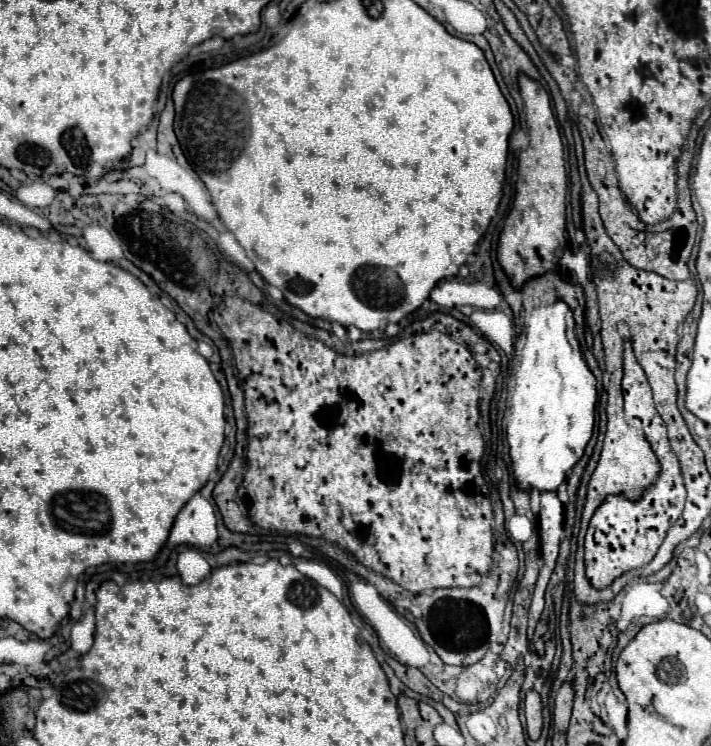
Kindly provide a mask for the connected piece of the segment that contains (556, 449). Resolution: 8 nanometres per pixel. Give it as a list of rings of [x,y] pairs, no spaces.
[[[548,288],[538,292],[538,299],[541,299],[545,293],[552,296],[550,302],[546,302],[541,306],[535,305],[531,309],[528,309],[527,313],[525,313],[525,309],[522,308],[522,315],[516,321],[517,332],[520,335],[517,336],[515,342],[512,371],[506,381],[508,391],[506,433],[508,444],[510,444],[510,458],[512,458],[516,482],[518,482],[520,488],[538,488],[540,492],[556,490],[556,488],[566,480],[568,470],[572,470],[572,466],[582,458],[584,448],[586,448],[586,444],[588,444],[588,440],[592,438],[592,432],[594,432],[594,410],[596,410],[596,398],[598,398],[598,392],[596,392],[596,378],[594,378],[594,374],[590,372],[590,368],[588,368],[588,364],[586,364],[586,360],[584,360],[584,354],[582,350],[580,350],[580,344],[578,344],[578,338],[576,338],[576,332],[574,332],[574,324],[576,324],[576,322],[574,322],[574,316],[572,316],[570,306],[568,306],[566,302],[554,298],[554,294],[552,294]]]

